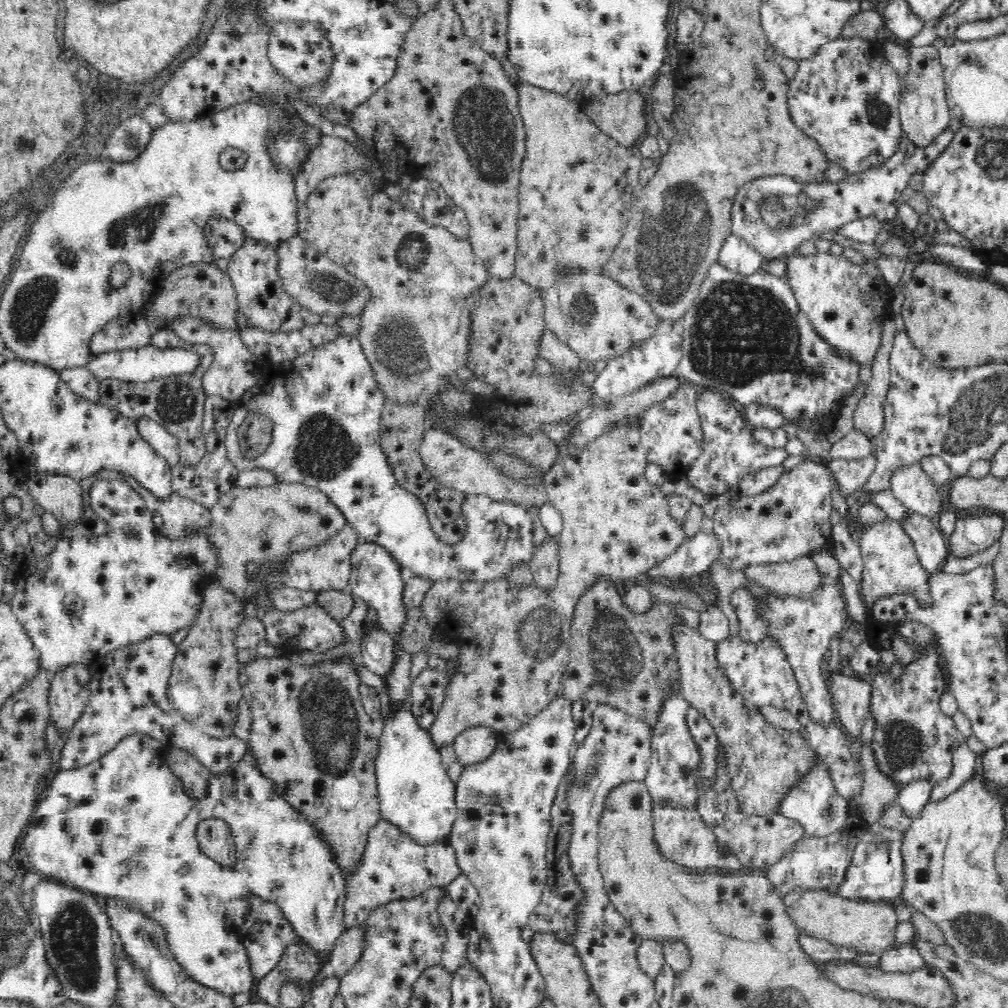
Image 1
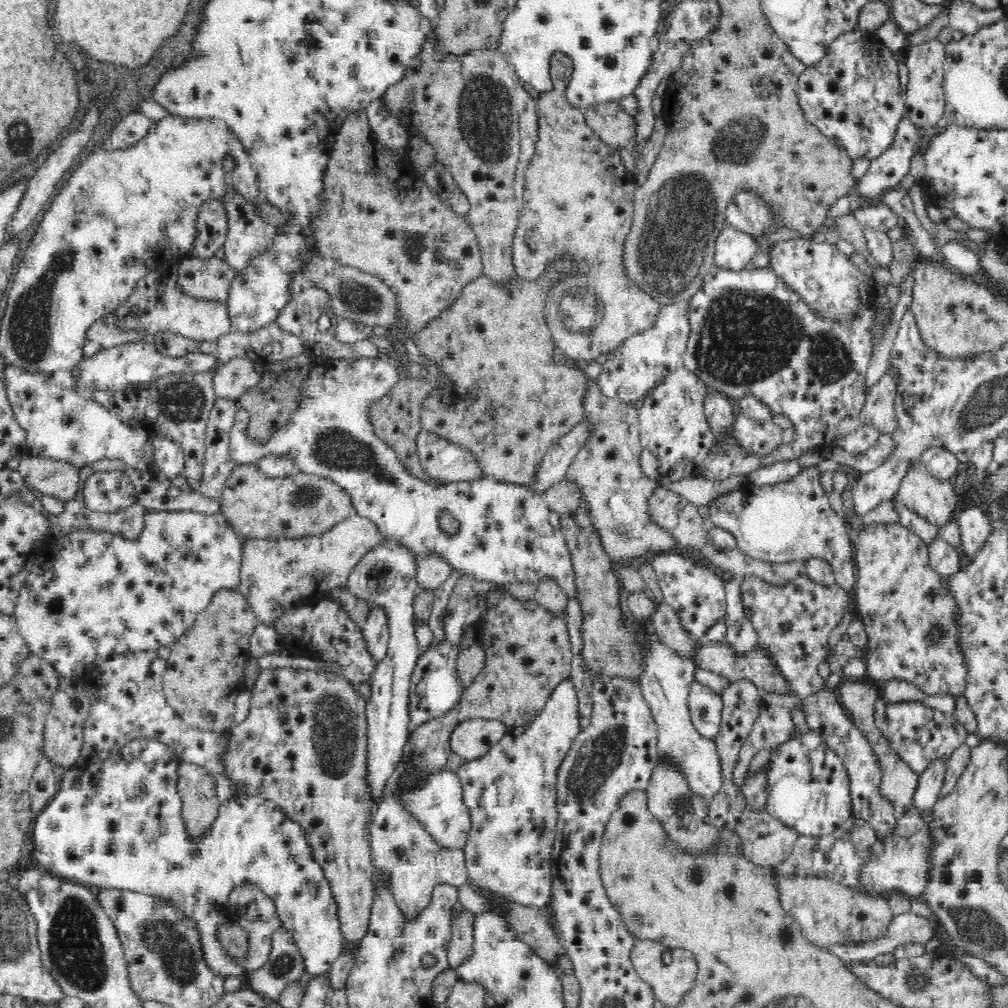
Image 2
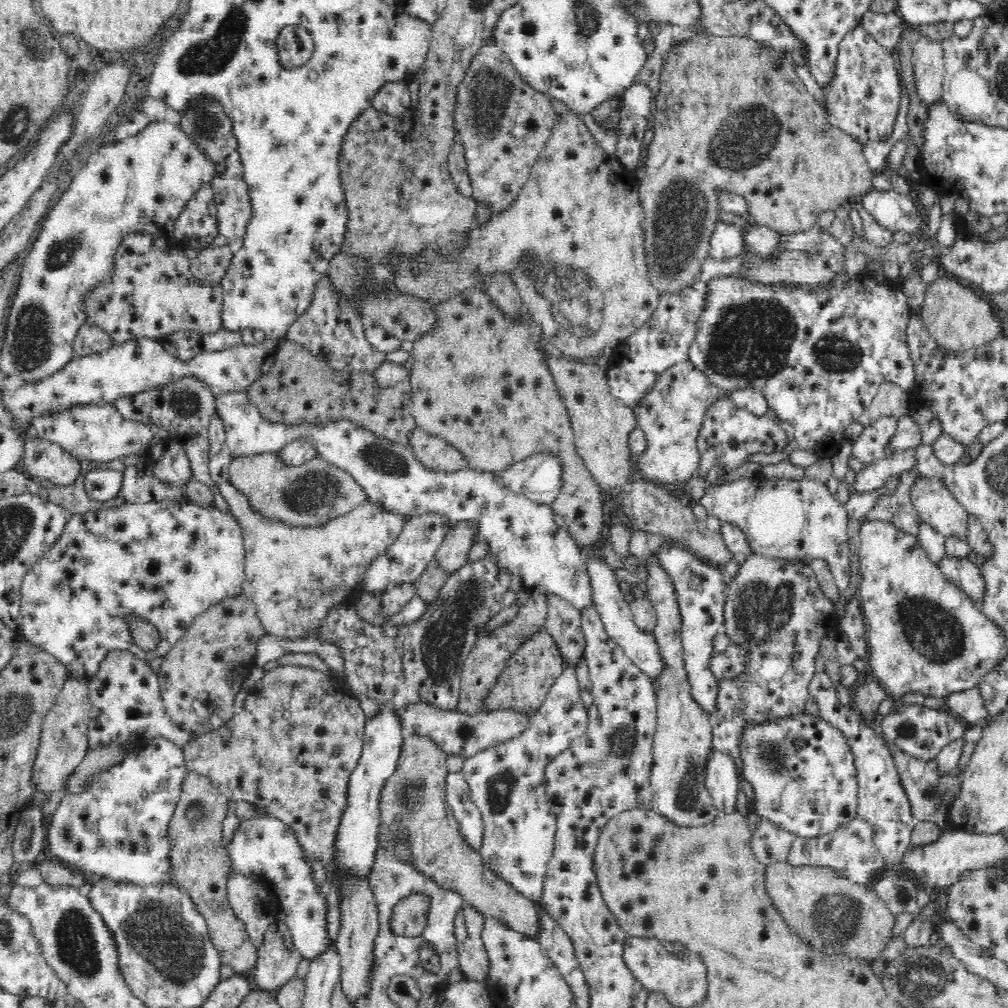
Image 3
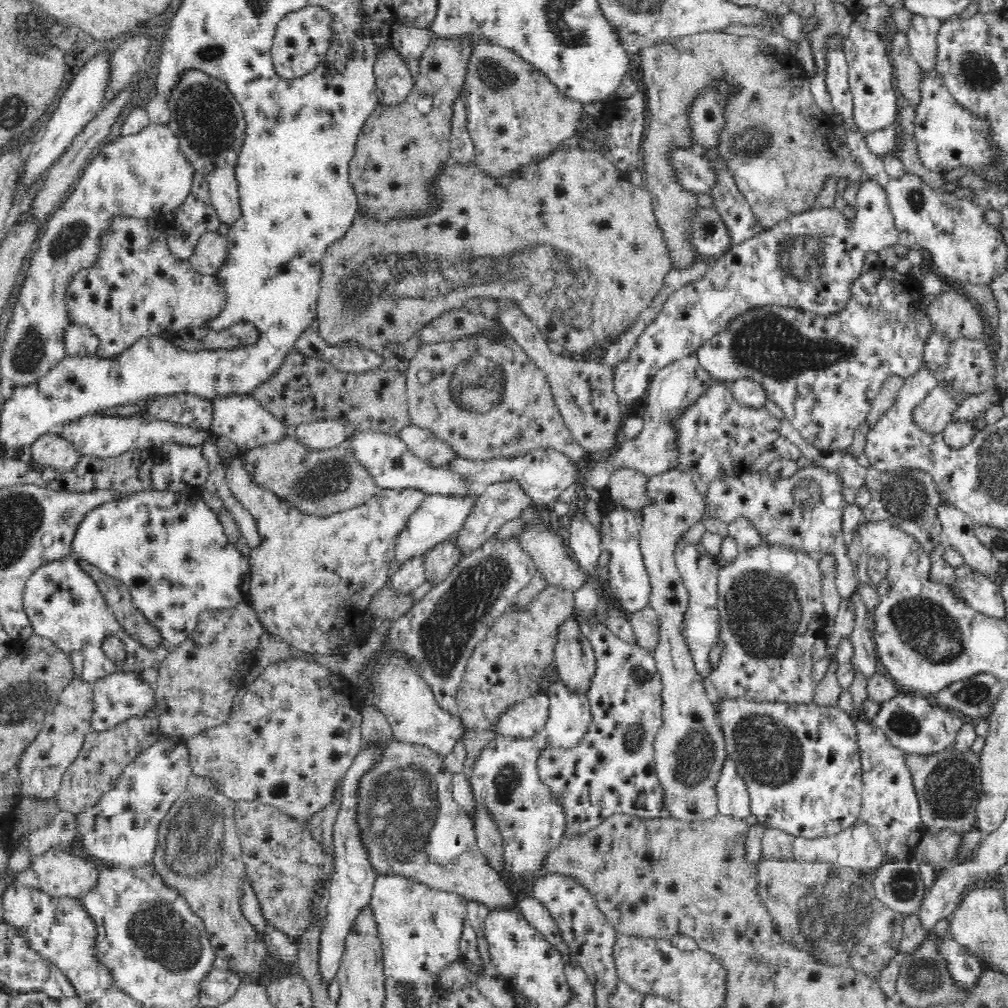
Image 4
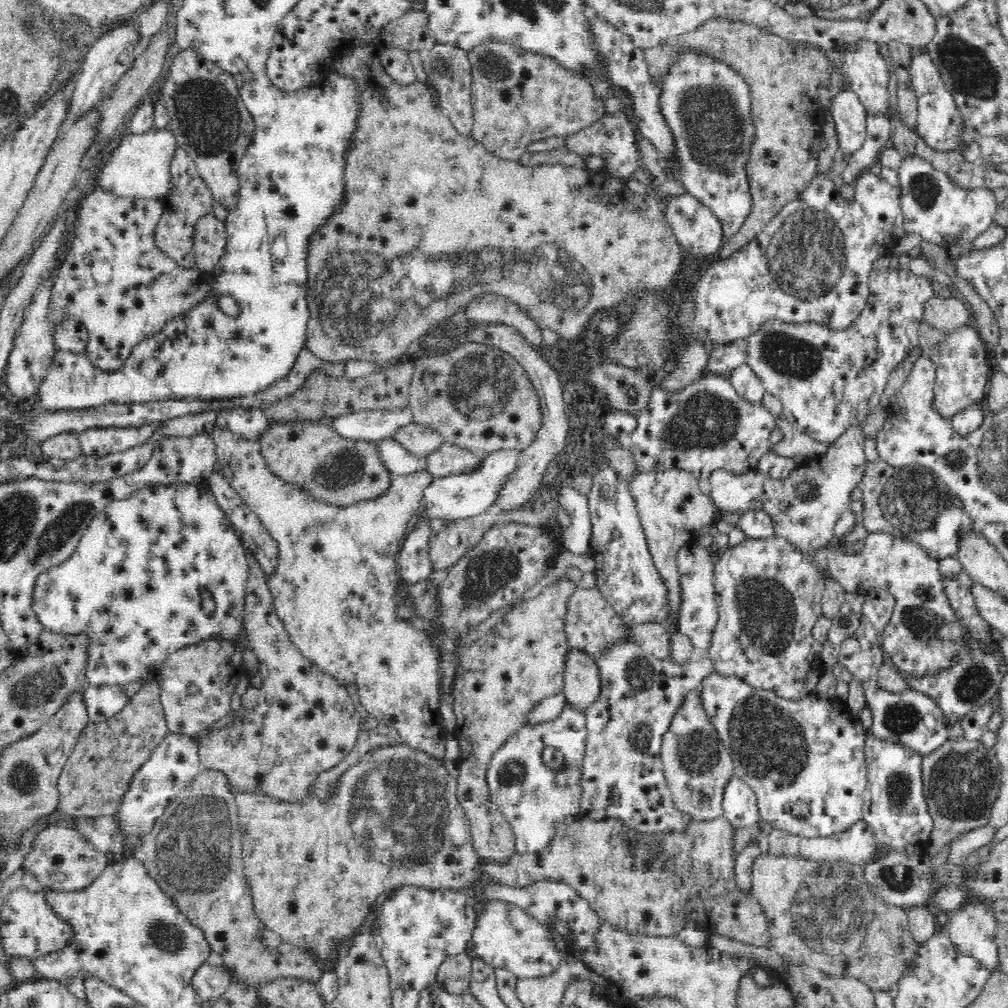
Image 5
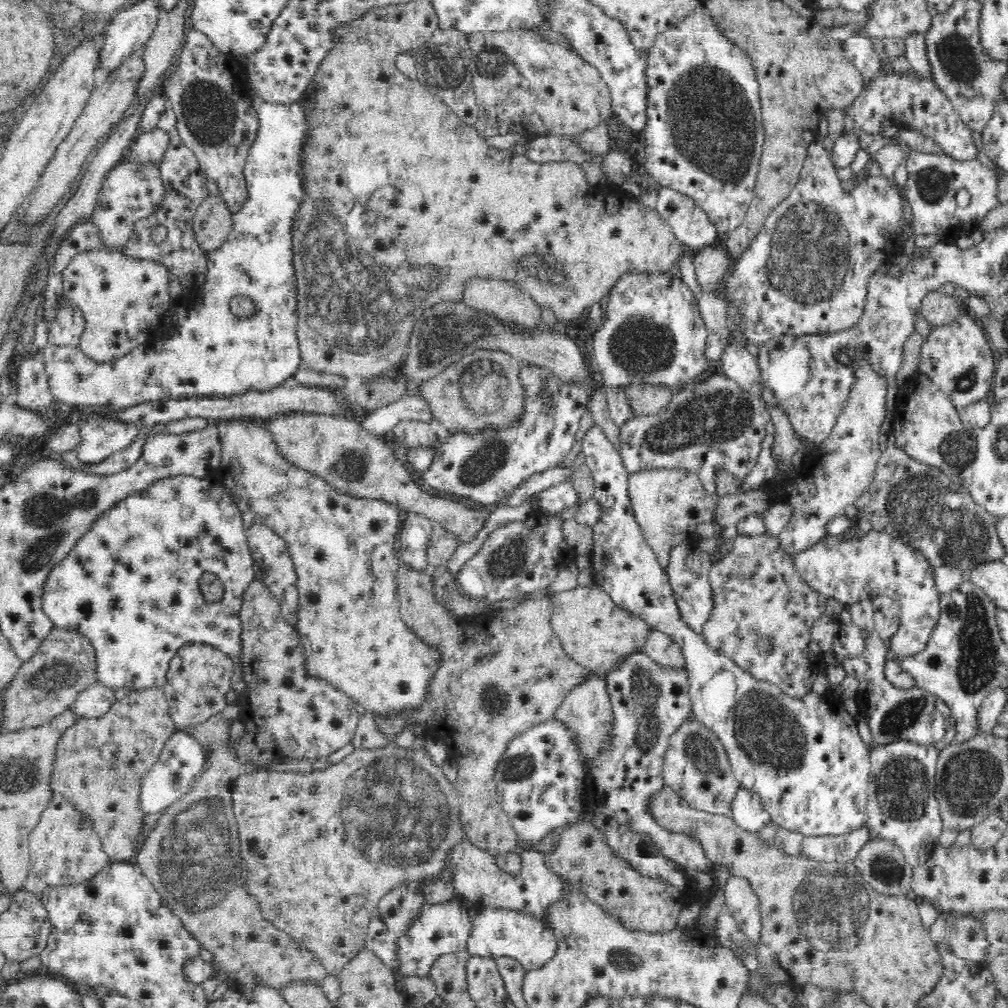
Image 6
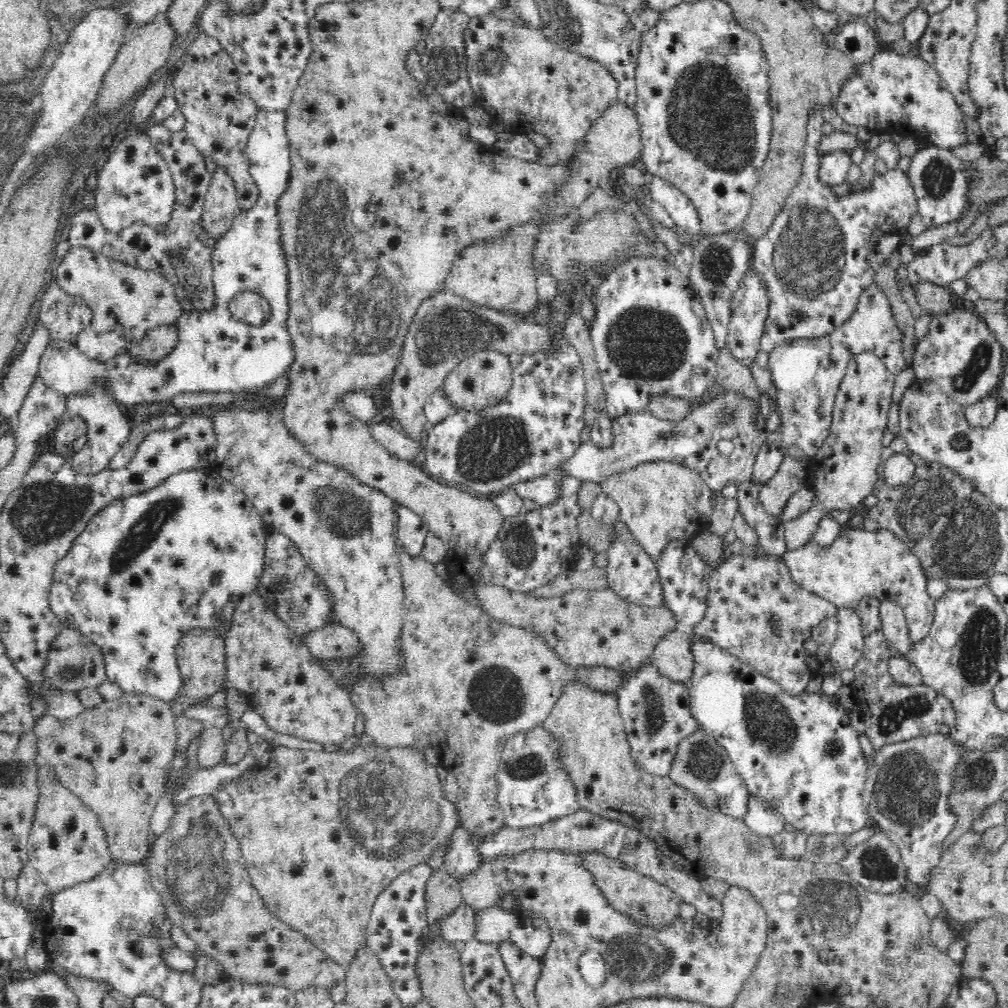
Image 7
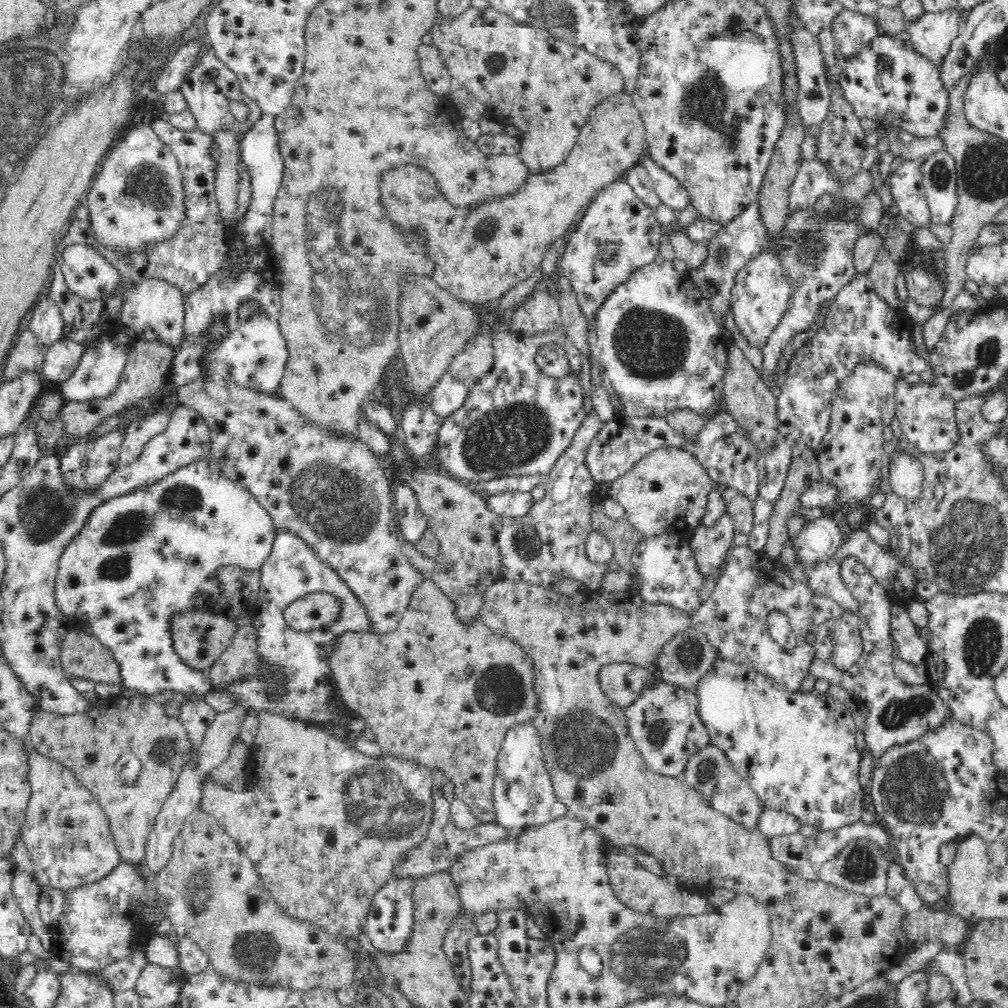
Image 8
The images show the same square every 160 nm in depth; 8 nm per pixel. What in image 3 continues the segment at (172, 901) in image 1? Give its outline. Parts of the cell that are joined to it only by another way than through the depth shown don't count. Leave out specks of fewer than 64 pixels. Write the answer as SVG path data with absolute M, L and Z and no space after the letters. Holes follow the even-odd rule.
M164 736L141 739L132 746L126 758L106 772L100 772L91 790L82 794L64 795L54 816L47 824L48 850L53 858L80 870L85 875L112 877L119 882L148 885L172 883L169 870L167 837L168 821L173 815L182 784L189 771L180 745ZM262 812L262 818L258 820L246 820L238 826L238 832L232 840L226 844L230 859L232 859L233 872L242 872L258 881L259 884L265 886L272 897L272 902L275 908L274 920L282 920L288 925L288 930L291 932L291 938L300 955L306 959L312 960L316 956L320 956L326 948L328 948L328 939L326 939L326 931L324 925L326 919L326 893L320 893L310 877L308 858L303 852L303 848L297 842L297 838L290 830L289 826L282 824L280 820L269 816Z

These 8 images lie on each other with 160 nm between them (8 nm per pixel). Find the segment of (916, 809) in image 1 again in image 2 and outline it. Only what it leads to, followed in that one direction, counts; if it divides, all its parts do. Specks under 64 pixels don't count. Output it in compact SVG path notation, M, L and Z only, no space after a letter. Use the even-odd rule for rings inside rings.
M940 757L934 759L924 772L921 772L920 786L914 794L914 809L918 812L932 809L936 804L946 776L946 768L948 768L947 760Z

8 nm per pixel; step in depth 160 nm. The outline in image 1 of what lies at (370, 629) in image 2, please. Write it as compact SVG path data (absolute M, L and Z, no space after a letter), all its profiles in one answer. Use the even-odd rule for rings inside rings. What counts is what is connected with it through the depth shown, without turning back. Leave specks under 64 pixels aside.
M379 624L365 630L359 642L362 662L375 675L386 676L393 661L393 640Z

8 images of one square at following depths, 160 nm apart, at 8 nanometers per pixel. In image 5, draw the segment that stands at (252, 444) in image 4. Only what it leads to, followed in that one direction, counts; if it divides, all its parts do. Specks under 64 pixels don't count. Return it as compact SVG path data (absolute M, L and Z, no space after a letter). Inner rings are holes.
M239 406L222 410L217 414L218 427L228 428L231 432L242 434L245 438L261 439L268 431L271 421L261 408L244 408Z

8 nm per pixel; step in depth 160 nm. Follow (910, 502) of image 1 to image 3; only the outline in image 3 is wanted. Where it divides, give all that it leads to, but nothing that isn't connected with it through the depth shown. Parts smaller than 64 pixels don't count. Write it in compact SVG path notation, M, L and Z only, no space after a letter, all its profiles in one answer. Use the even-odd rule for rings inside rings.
M920 476L912 488L912 499L914 499L914 505L916 505L923 522L935 532L944 538L956 537L964 543L969 542L968 520L970 514L962 508L962 505L952 496L939 478L932 480Z

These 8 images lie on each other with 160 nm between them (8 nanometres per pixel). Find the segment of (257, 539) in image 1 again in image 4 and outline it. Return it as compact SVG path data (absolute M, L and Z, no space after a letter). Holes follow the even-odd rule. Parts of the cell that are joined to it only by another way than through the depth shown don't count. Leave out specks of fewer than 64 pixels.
M290 429L282 438L247 451L245 459L247 460L247 470L252 473L254 481L272 489L274 494L282 497L284 501L296 505L304 513L316 513L321 517L348 510L374 498L379 489L378 483L376 483L372 473L359 462L352 447L344 448L344 446L339 445L330 449L314 449L314 447L306 447L306 443L302 443L300 439Z

